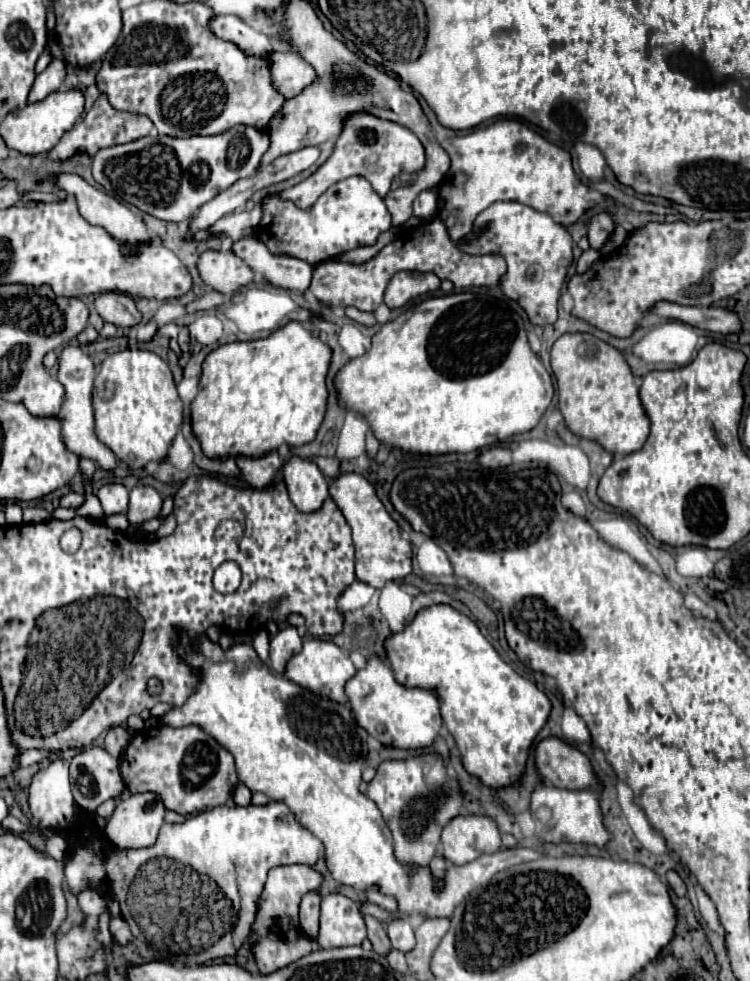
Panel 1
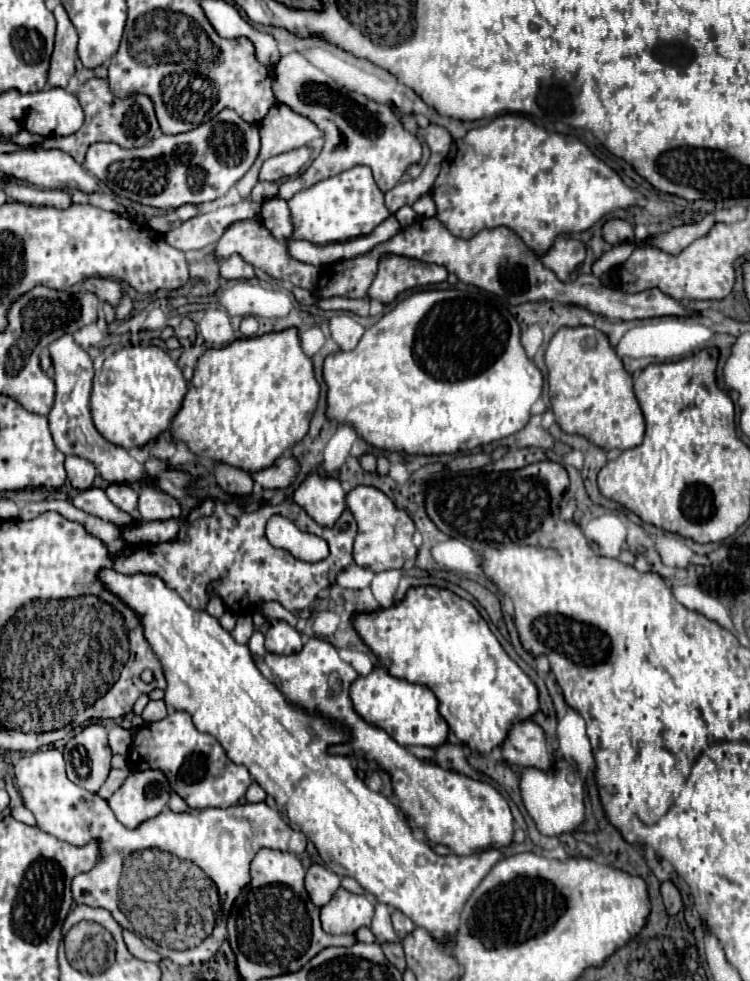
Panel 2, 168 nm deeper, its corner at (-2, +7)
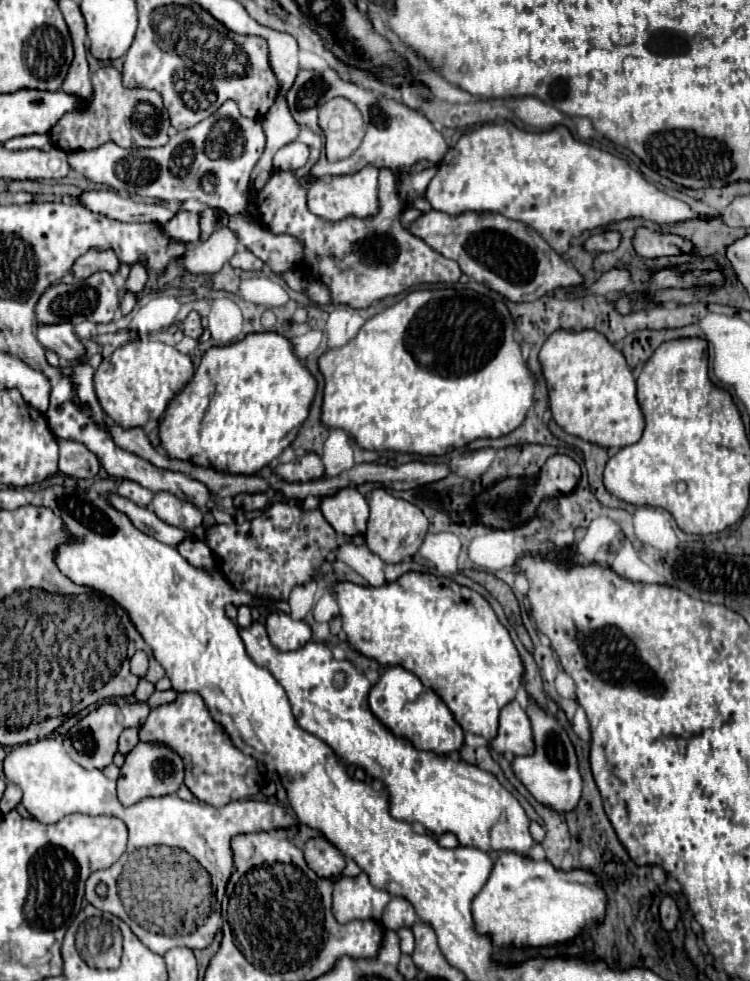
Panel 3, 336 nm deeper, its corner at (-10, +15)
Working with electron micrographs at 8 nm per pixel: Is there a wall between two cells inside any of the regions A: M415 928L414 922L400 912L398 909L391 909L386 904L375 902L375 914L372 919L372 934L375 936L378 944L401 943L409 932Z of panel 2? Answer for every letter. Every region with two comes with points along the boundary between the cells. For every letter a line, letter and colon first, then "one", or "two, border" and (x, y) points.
A: two, border (391, 909), (390, 923), (400, 939)

